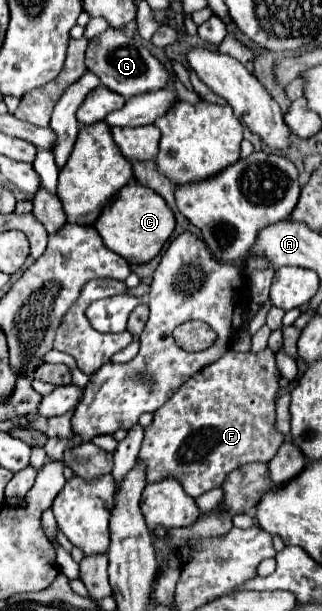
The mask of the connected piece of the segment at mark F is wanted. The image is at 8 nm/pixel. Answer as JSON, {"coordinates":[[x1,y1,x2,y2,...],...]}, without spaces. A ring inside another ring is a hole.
{"coordinates":[[228,349,220,361,214,361,196,373,196,377,190,377,174,397,154,413,154,421,144,431,138,461,146,467,146,483,172,477,178,479,184,491,196,499,214,487,222,487,226,475,234,469,254,461,268,463,284,443,284,437,274,429,274,397,278,391,278,379,274,353,270,349,260,353,238,353]]}

